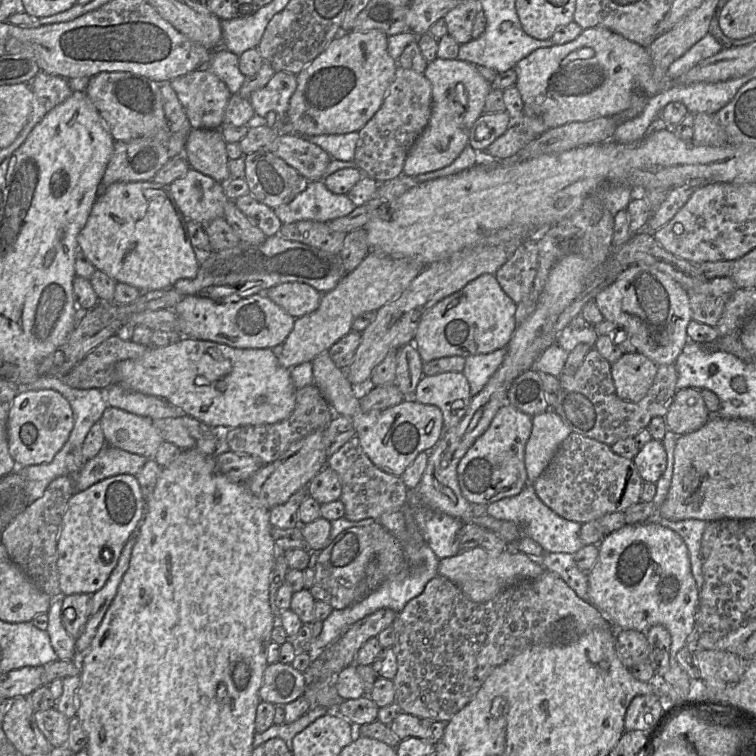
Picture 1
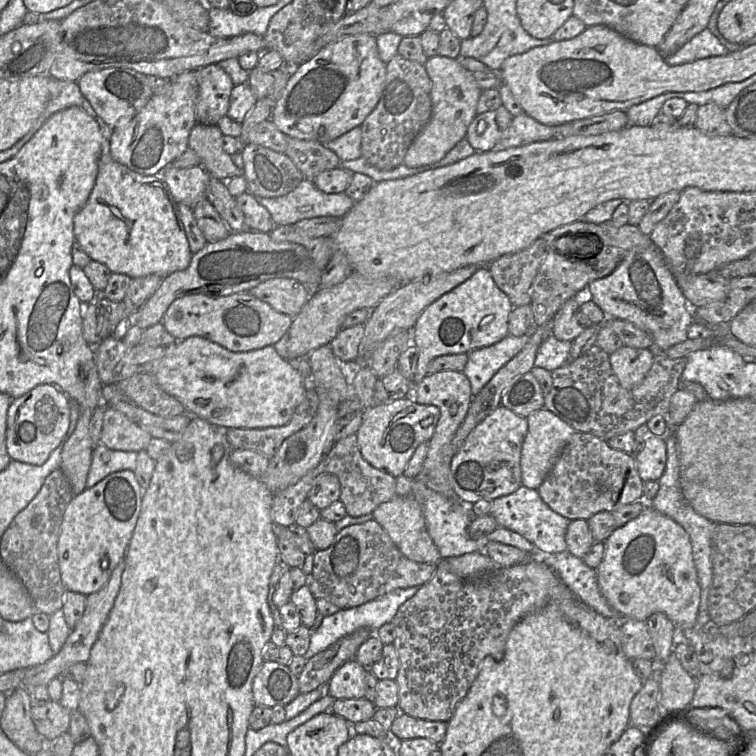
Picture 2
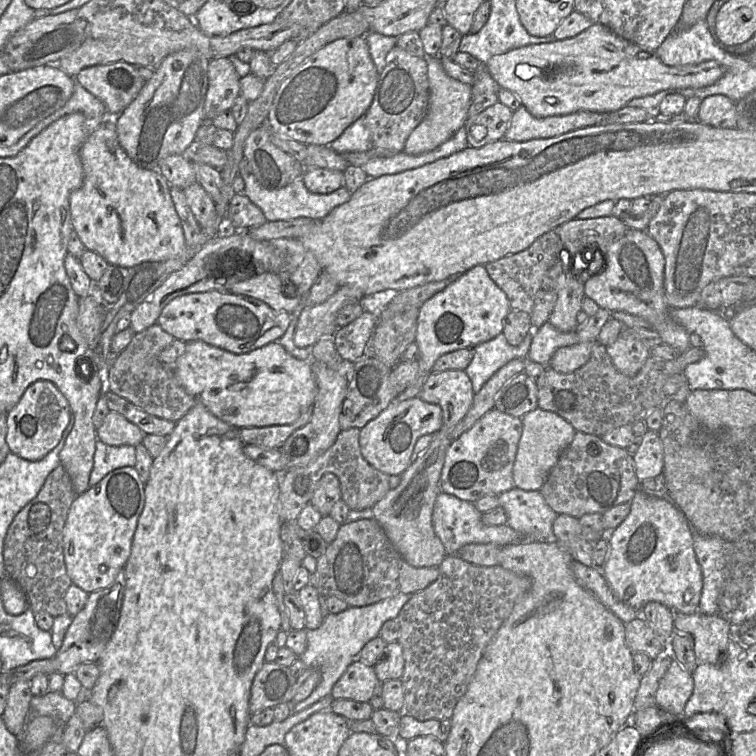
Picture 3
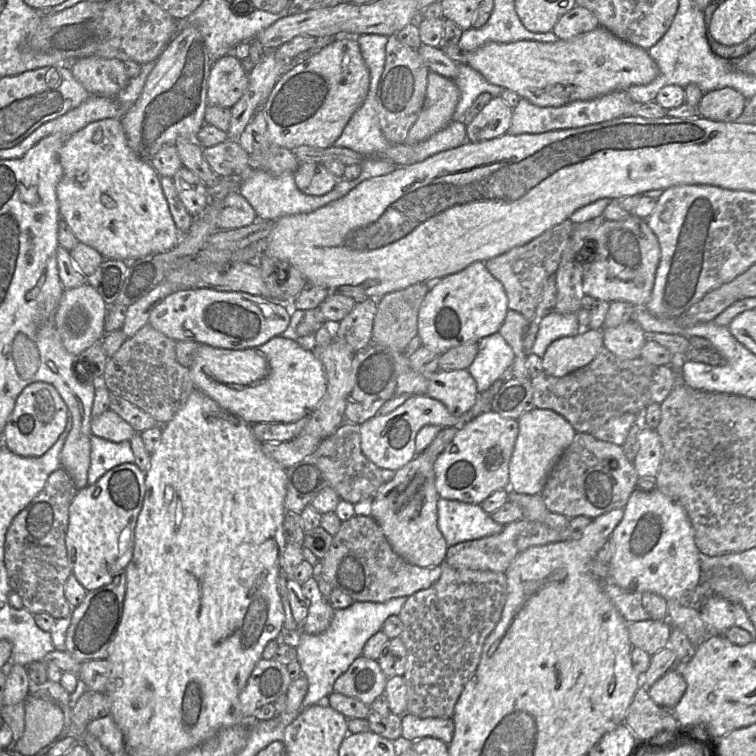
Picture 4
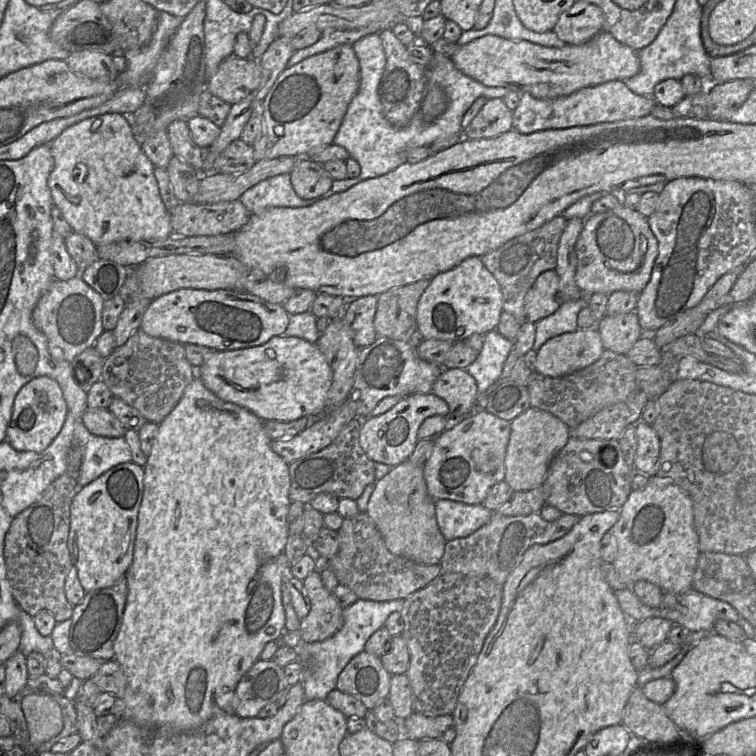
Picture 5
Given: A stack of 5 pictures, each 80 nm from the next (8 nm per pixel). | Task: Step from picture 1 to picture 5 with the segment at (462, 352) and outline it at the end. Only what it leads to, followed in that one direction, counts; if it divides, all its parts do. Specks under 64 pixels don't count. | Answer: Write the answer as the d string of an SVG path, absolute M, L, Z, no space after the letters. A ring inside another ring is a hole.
M470 256L451 270L435 276L421 295L417 305L417 328L425 339L442 339L452 342L472 334L486 334L497 329L503 312L503 293L493 274L478 256Z

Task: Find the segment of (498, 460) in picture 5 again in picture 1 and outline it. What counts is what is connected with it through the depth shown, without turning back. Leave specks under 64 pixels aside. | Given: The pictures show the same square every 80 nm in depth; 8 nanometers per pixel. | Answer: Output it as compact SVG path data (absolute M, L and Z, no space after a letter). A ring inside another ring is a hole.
M508 402L498 410L488 429L476 439L457 467L459 486L468 502L489 505L524 489L528 484L525 447L532 426L532 417Z

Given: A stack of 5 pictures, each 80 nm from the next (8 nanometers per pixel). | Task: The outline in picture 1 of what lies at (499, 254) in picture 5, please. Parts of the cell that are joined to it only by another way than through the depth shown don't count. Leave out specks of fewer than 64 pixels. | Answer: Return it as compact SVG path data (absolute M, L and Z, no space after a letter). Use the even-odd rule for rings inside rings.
M537 237L527 238L495 273L504 292L516 303L532 291L539 266Z

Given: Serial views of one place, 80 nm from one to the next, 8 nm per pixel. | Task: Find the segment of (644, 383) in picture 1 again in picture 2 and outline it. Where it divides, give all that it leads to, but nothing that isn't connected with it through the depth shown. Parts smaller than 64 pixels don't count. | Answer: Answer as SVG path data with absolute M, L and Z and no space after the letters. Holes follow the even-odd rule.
M622 346L609 355L612 369L622 387L638 386L650 370L655 356L651 348Z

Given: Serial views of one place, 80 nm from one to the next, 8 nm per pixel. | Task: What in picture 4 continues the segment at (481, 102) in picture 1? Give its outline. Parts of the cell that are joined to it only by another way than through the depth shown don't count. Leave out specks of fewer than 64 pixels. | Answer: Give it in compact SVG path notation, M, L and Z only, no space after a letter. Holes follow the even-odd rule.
M429 71L424 106L406 144L415 146L447 127L453 121L459 96L454 80Z

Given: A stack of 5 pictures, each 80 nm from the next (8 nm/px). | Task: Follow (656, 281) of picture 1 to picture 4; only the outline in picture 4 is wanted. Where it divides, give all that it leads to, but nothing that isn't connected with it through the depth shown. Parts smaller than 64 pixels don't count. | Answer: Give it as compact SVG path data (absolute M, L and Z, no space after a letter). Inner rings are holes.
M634 214L620 221L605 220L597 229L594 241L595 252L582 265L584 294L607 302L625 301L635 307L645 307L661 256L658 239L646 220Z

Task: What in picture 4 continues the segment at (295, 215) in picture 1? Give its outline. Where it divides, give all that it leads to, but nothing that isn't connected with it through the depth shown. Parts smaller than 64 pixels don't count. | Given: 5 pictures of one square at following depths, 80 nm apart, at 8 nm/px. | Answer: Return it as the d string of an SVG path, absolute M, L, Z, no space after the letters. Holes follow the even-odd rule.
M250 167L239 178L241 178L239 193L253 207L258 216L258 220L277 220L287 215L313 212L332 201L344 197L354 187L360 184L360 179L346 180L341 178L329 193L322 196L313 196L300 191L295 183L294 174L291 173L273 176L267 171Z

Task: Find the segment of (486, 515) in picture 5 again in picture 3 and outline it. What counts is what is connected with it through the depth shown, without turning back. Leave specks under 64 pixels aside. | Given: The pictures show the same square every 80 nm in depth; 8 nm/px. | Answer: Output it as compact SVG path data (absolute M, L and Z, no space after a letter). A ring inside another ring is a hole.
M440 492L436 498L432 513L432 524L436 535L441 540L447 555L455 555L467 544L495 544L506 546L520 542L523 538L508 525L488 526L482 521L482 514L475 504L461 500L456 496Z

